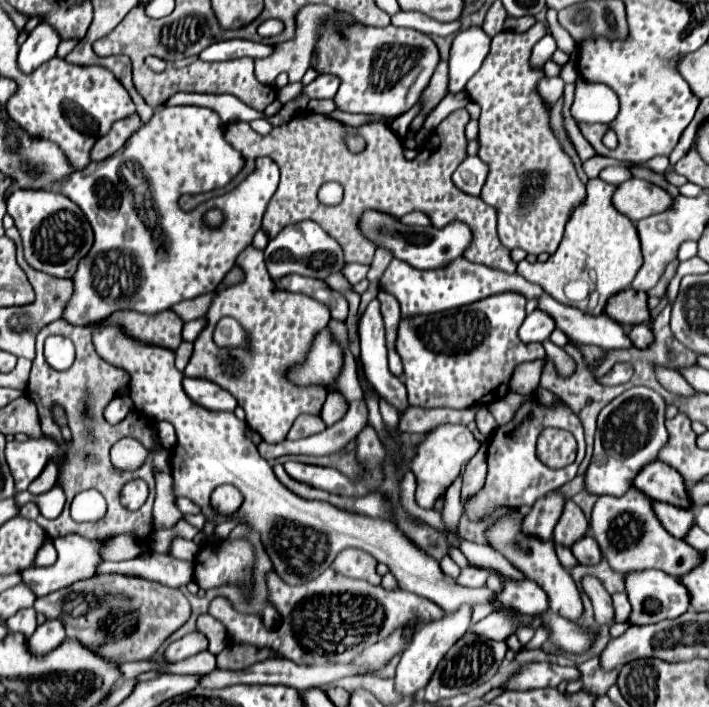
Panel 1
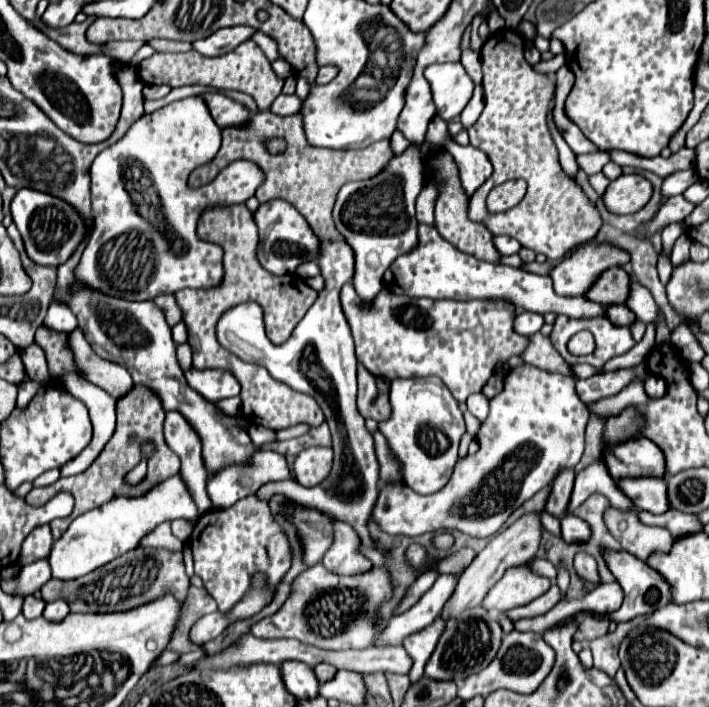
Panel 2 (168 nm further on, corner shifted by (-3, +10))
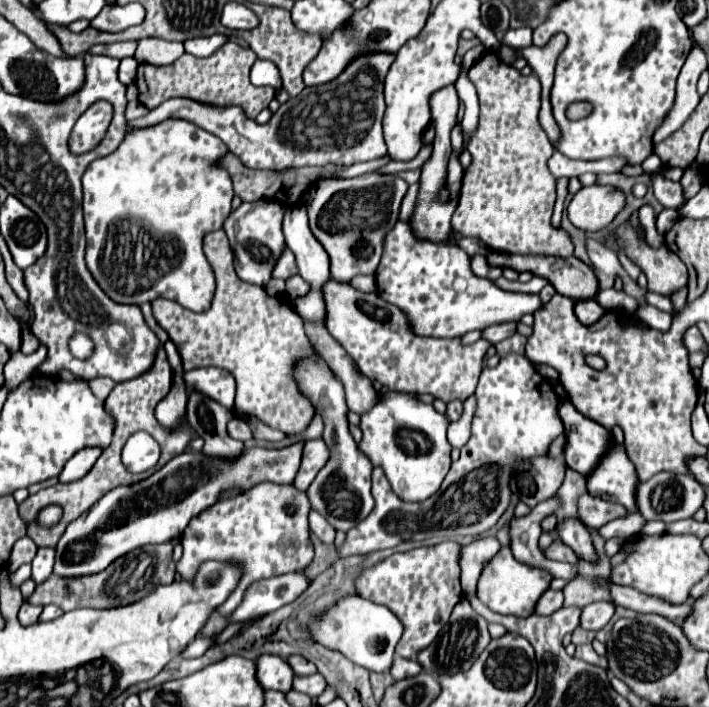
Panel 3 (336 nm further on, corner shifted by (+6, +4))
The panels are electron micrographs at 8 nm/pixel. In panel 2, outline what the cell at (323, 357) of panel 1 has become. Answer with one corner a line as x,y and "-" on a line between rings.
319,238
317,266
321,270
325,286
323,290
319,290
317,300
307,310
305,318
297,324
297,328
285,344
275,346
269,342
265,332
261,332
261,306
255,302
239,304
231,308
227,314
223,314
223,318
217,324
217,338
227,350
237,354
241,360
265,366
275,380
289,384
297,392
313,396
321,406
325,420
331,428
335,452
331,474
313,488
303,488
293,480
283,480
277,482
277,492
297,500
303,506
317,508
323,514
331,514
333,518
351,524
359,534
361,542
373,546
367,532
367,522
379,494
379,462
375,456
373,438
365,428
365,418
359,414
355,404
357,358
353,350
351,330
339,302
341,286
345,282
351,282
353,278
353,264
355,262
351,248
345,242
331,242

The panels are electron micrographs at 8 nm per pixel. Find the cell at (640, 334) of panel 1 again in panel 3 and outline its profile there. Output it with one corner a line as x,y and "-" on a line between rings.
580,300
580,302
576,302
574,312
576,312
576,316
578,316
578,320
582,324
594,324
606,314
606,310
596,300

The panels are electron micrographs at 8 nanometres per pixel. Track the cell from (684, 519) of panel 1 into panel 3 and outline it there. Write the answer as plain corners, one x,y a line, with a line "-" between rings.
614,426
612,436
616,440
614,448
588,476
588,492
590,496
602,500
614,500
616,504
622,504
628,512
638,512
638,504
634,500
634,492
638,490
636,486
640,484
638,472
624,452
622,428

